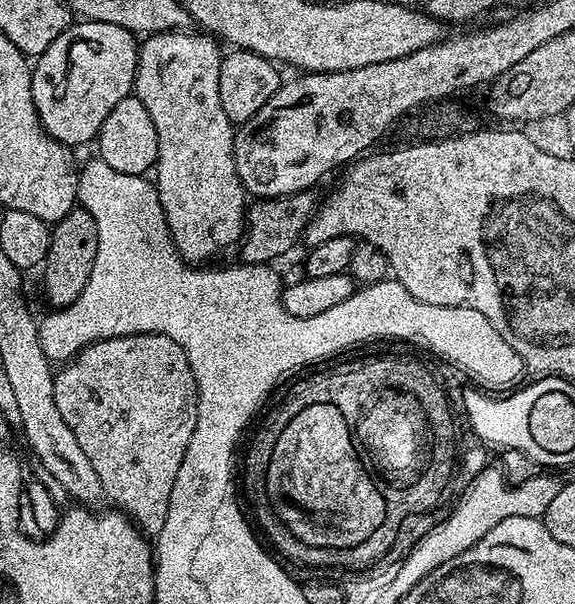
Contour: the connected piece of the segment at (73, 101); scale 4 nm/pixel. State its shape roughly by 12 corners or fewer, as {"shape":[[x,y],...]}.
{"shape":[[77,20],[32,67],[43,129],[92,143],[134,93],[135,35]]}

